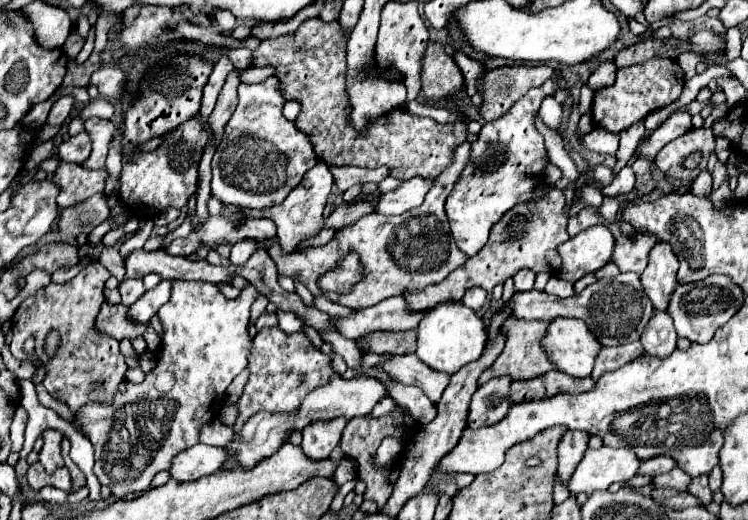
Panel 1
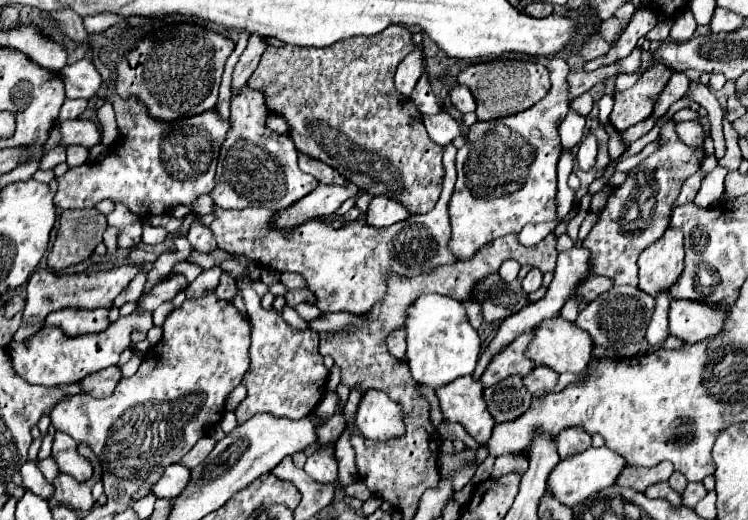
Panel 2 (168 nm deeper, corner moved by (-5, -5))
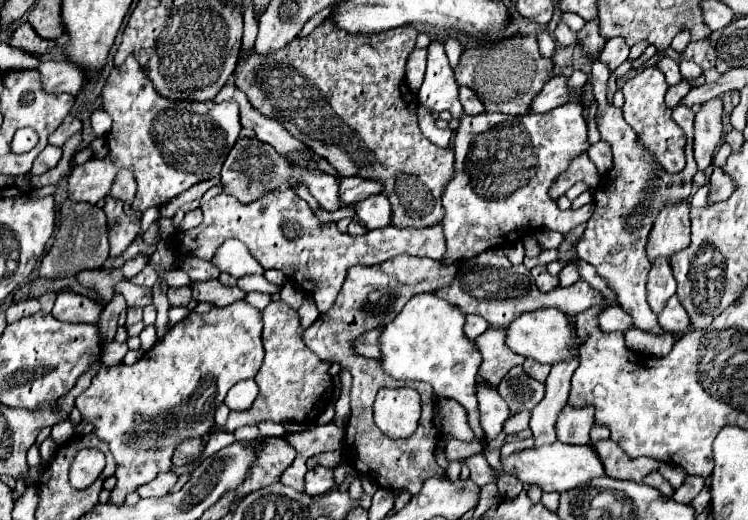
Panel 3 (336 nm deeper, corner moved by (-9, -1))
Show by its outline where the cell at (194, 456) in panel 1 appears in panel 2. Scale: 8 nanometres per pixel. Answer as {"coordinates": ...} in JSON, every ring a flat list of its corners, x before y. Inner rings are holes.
{"coordinates":[[177,462,177,464,165,468,163,476,151,488,151,492,157,498,177,498,181,494,181,488,185,488,185,484,189,484,189,476,191,476,191,470]]}

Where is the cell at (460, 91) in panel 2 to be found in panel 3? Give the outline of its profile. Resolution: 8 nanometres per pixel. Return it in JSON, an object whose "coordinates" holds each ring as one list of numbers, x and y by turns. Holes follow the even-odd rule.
{"coordinates":[[465,86,459,88,459,100,461,100,463,110,465,110,467,114,481,114,481,112,485,112,485,106,483,106,481,100,475,96,475,92]]}

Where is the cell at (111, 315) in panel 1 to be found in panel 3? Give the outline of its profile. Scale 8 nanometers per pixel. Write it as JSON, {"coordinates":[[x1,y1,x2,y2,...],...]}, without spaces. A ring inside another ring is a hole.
{"coordinates":[[71,290,59,292,55,306,51,310,51,316,55,316,61,322,85,322,85,324,97,324,101,316,101,304,73,294]]}

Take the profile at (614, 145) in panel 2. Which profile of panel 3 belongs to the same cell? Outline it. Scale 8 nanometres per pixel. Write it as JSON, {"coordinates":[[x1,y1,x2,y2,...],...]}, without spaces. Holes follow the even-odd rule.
{"coordinates":[[591,60,591,86,593,86,593,100,597,104,597,130,601,140,611,146,613,154,613,168,601,176,599,186,593,192,593,216,587,222,585,234,577,244,577,254,581,260,589,262,597,268,599,276,603,276,613,292,617,294,619,304,625,312,631,314,633,326,651,334,663,334,663,328,657,324,657,316,647,304,647,272,649,260,645,254,647,236,651,232,653,220,659,210,667,202,681,202,687,200,691,194,693,176,697,172,697,164,693,158,693,110,679,104,673,108,673,120,683,129,686,137,685,156,686,166,679,174,667,174,665,170,647,162,643,148,637,144,637,136,633,128,623,120,621,108,615,108,607,102,607,80,611,72,599,60]]}

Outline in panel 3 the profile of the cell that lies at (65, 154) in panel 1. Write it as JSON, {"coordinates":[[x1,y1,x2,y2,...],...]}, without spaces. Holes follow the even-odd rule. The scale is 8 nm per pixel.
{"coordinates":[[47,146,47,148,43,148,43,152,37,156,37,160,33,162,31,174,33,174,33,176,43,174,43,172,47,172,49,168,57,166,57,162,59,162,59,160,61,160,61,148]]}

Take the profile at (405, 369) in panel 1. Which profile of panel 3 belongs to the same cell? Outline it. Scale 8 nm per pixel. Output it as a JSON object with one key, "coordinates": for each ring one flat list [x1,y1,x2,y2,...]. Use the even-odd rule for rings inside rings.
{"coordinates":[[481,386,477,388,477,398,479,398,479,412,481,412,481,426,487,432,487,440,493,440,501,430,507,418,511,418,509,406,505,400,497,394,495,388]]}

